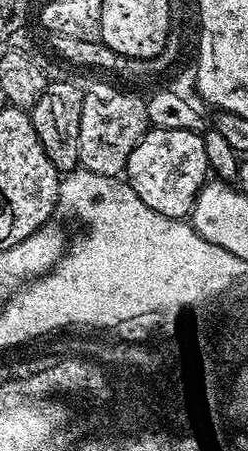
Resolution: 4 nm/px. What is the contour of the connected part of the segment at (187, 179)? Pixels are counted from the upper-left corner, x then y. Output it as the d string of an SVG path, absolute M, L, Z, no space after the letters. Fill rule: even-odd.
M153 127L145 132L139 145L131 149L123 175L142 208L167 219L181 221L192 216L197 194L211 175L204 149L204 134L187 129Z

